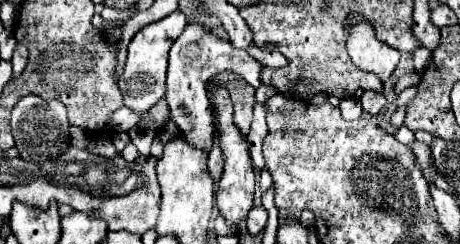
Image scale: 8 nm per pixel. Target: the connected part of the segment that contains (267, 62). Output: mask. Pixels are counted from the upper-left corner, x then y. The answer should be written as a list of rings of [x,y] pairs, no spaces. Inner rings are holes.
[[[255,45],[247,48],[247,52],[259,61],[262,65],[272,68],[279,68],[288,64],[288,60],[280,52],[269,52],[268,50],[261,50]]]

